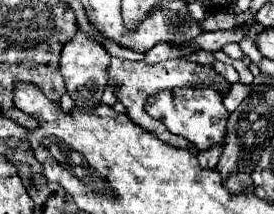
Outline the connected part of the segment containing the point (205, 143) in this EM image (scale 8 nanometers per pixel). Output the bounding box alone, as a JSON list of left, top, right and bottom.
[145,86,229,152]

